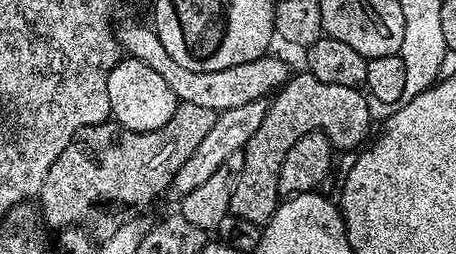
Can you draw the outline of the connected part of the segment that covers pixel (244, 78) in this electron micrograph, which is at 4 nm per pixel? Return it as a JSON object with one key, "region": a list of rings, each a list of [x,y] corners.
{"region":[[[265,55],[250,63],[240,63],[238,67],[230,67],[226,71],[186,71],[186,67],[176,64],[171,57],[161,56],[160,62],[155,62],[154,68],[170,87],[177,102],[194,107],[206,107],[216,114],[225,113],[234,107],[243,107],[246,103],[265,100],[284,88],[288,82],[290,70],[280,57]]]}

